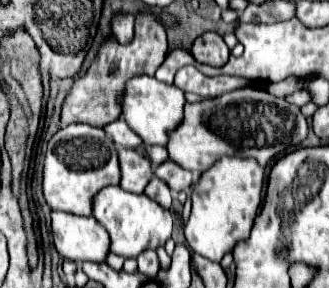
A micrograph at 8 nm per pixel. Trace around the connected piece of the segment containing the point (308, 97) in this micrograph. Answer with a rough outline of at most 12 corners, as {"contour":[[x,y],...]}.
{"contour":[[309,89],[295,91],[287,101],[303,107],[313,101]]}

